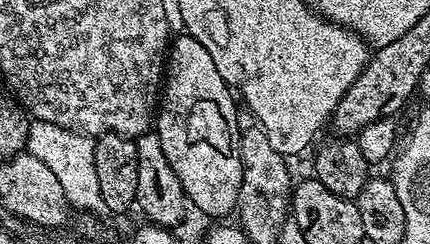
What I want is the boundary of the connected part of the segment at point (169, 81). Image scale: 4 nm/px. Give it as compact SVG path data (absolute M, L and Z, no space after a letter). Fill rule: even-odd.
M186 34L176 35L170 41L165 57L165 79L161 85L161 99L157 105L153 130L161 138L161 150L165 150L165 158L169 158L169 166L173 166L173 174L177 174L183 193L193 205L194 211L196 208L207 216L230 217L227 215L236 211L239 202L243 173L237 130L239 111L232 89L227 87L225 78L221 78L221 73L213 62L213 54L209 54L209 50L205 50L205 46L197 42L197 38Z

